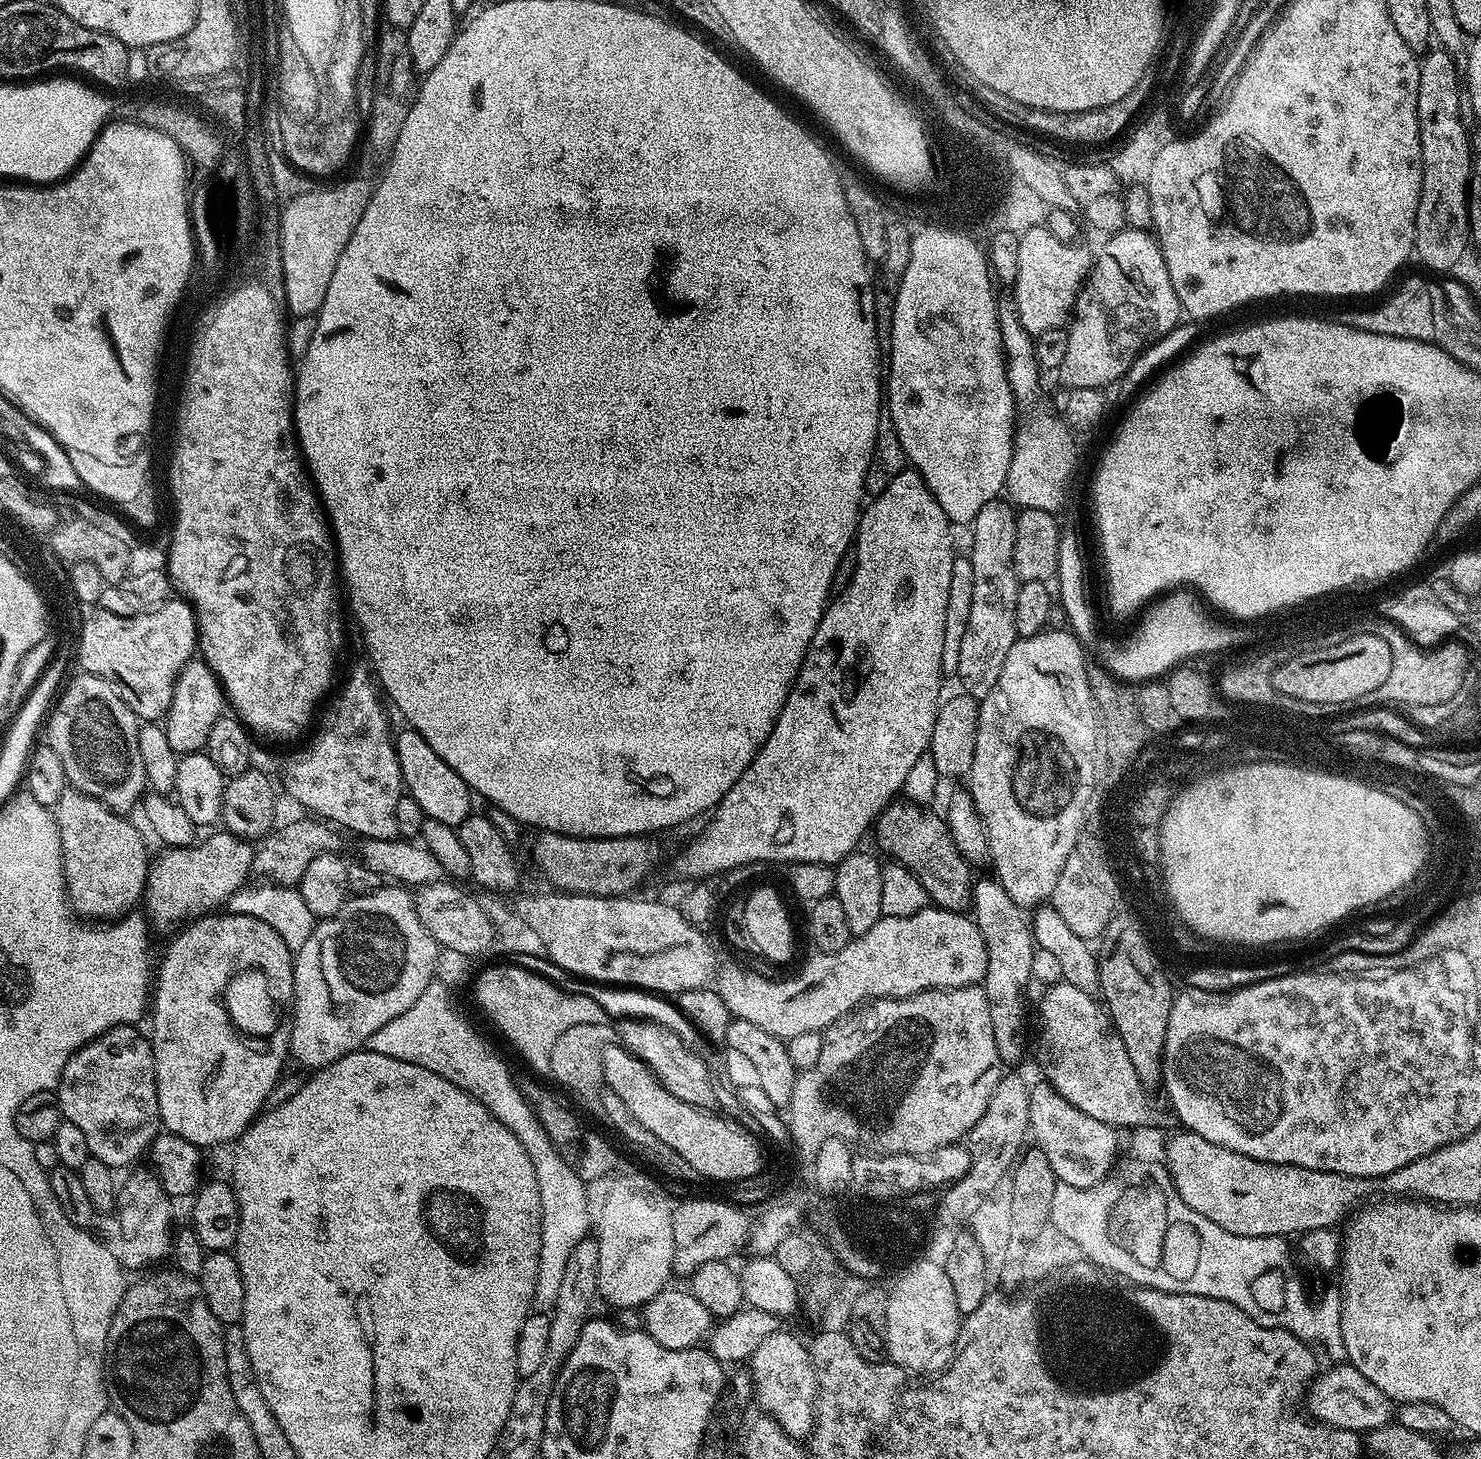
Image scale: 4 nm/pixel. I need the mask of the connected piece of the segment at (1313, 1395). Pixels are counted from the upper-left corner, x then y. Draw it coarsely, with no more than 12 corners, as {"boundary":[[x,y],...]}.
{"boundary":[[1344,1364],[1306,1393],[1322,1424],[1367,1434],[1394,1420],[1394,1402]]}

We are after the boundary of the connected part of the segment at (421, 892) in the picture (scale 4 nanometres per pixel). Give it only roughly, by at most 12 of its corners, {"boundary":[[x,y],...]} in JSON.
{"boundary":[[452,882],[419,885],[416,913],[460,958],[494,944],[475,895]]}

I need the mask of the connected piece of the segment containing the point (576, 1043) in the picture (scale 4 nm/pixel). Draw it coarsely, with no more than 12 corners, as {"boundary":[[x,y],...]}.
{"boundary":[[619,1019],[556,1032],[552,1078],[592,1108],[601,1100],[606,1050],[621,1046]]}

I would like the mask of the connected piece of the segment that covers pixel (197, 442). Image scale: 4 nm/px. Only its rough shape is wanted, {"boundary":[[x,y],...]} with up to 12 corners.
{"boundary":[[273,299],[192,359],[166,571],[257,737],[336,672]]}

